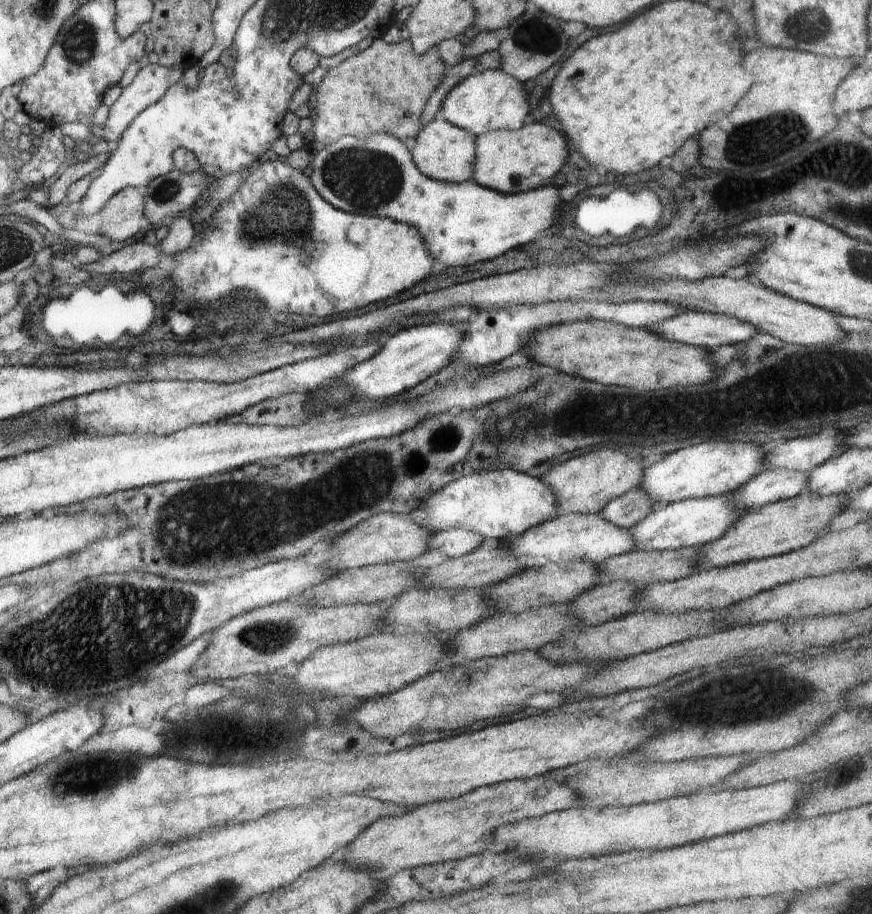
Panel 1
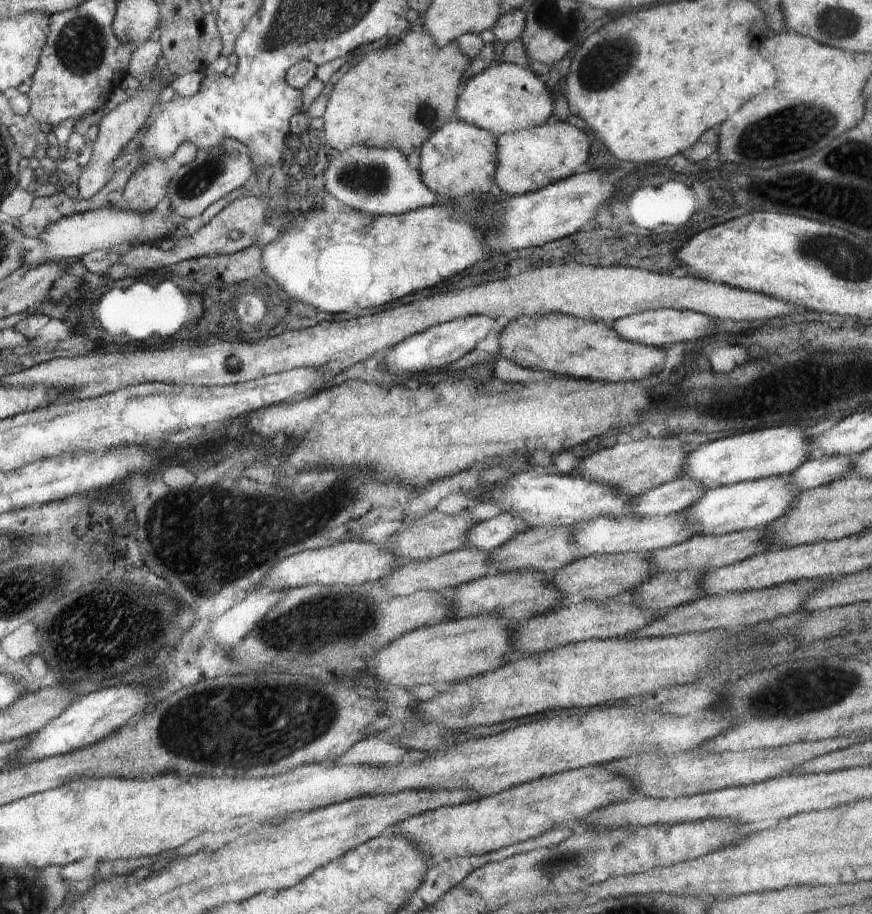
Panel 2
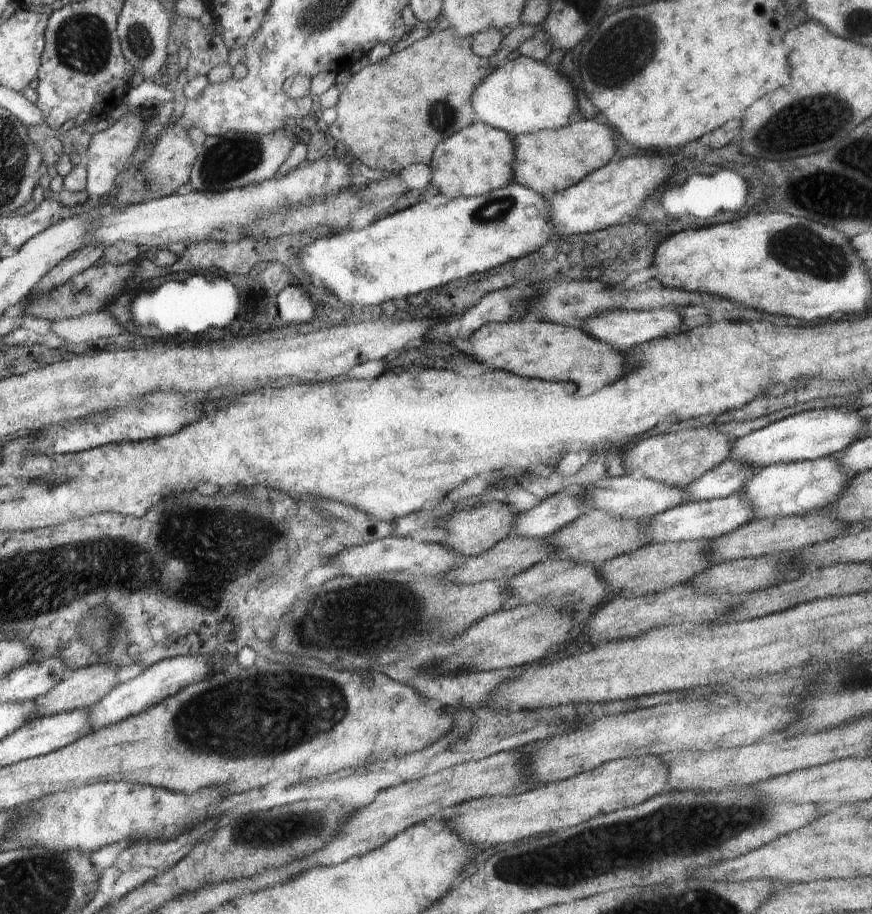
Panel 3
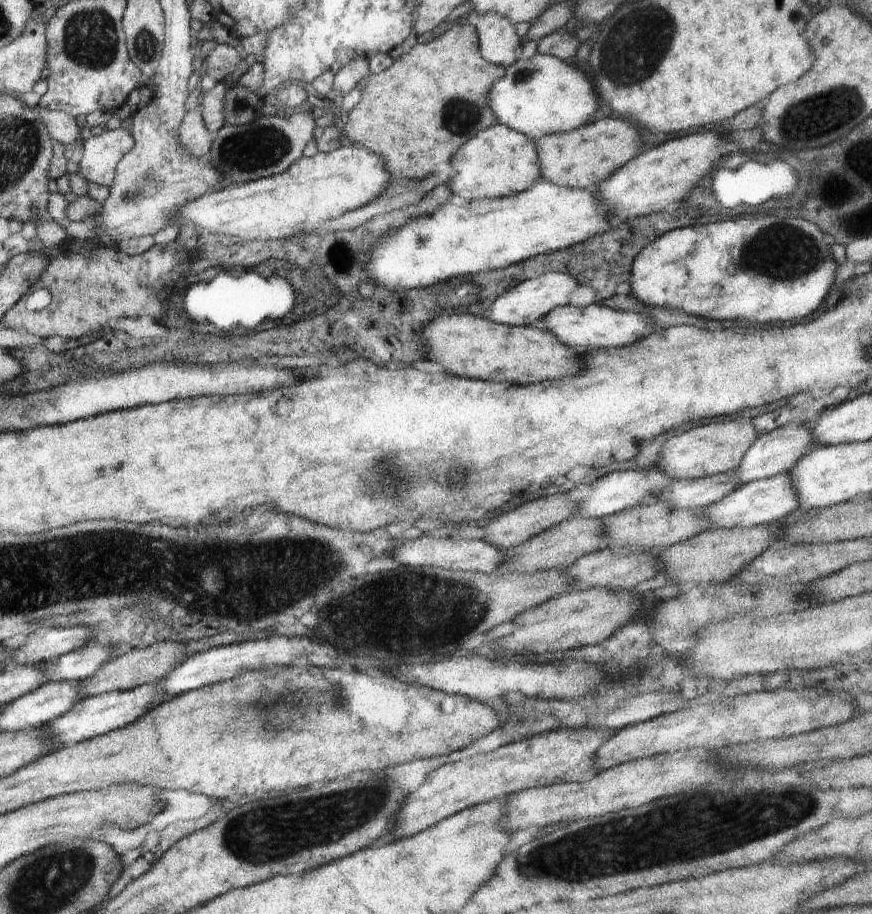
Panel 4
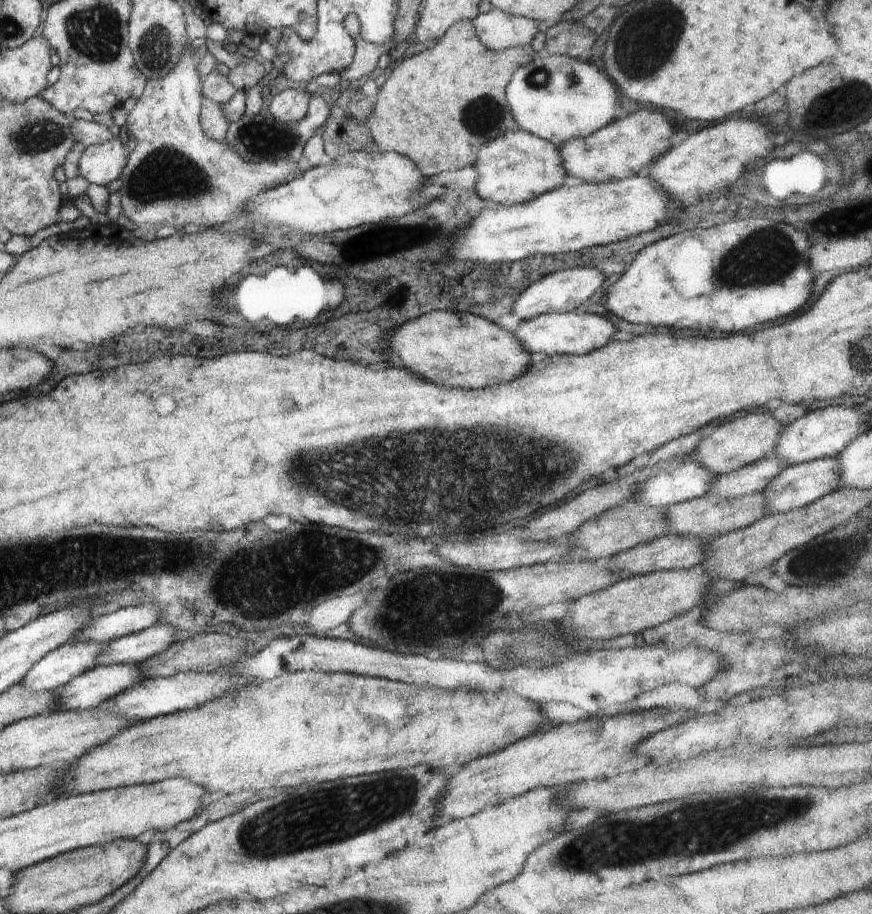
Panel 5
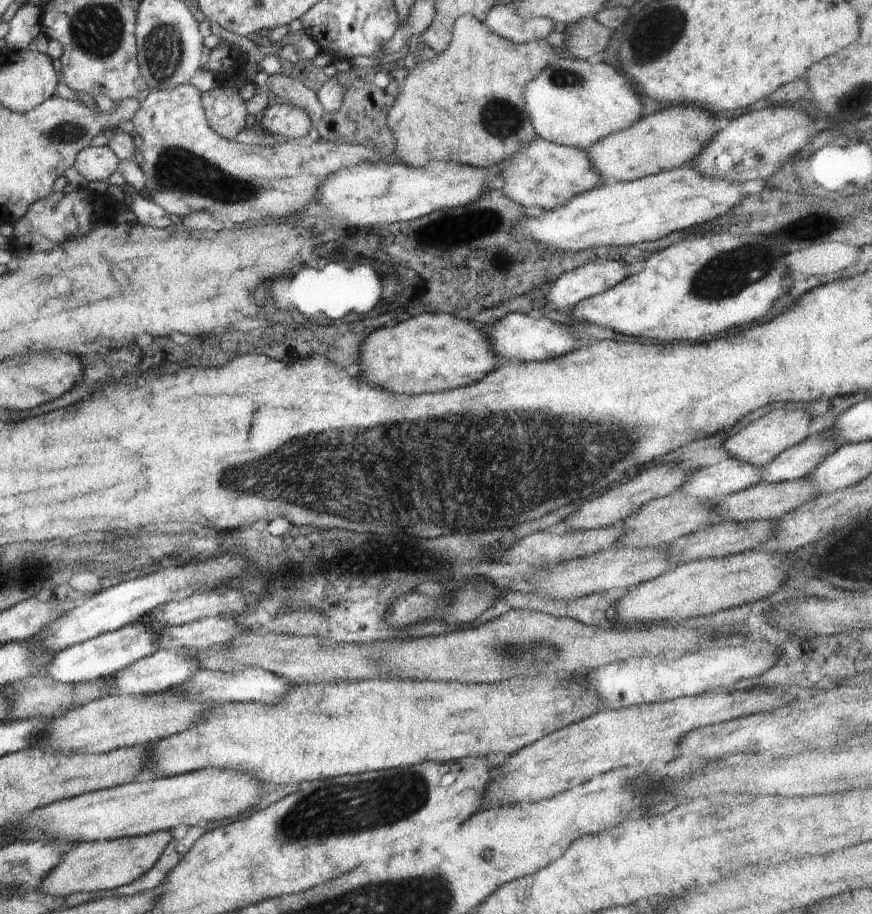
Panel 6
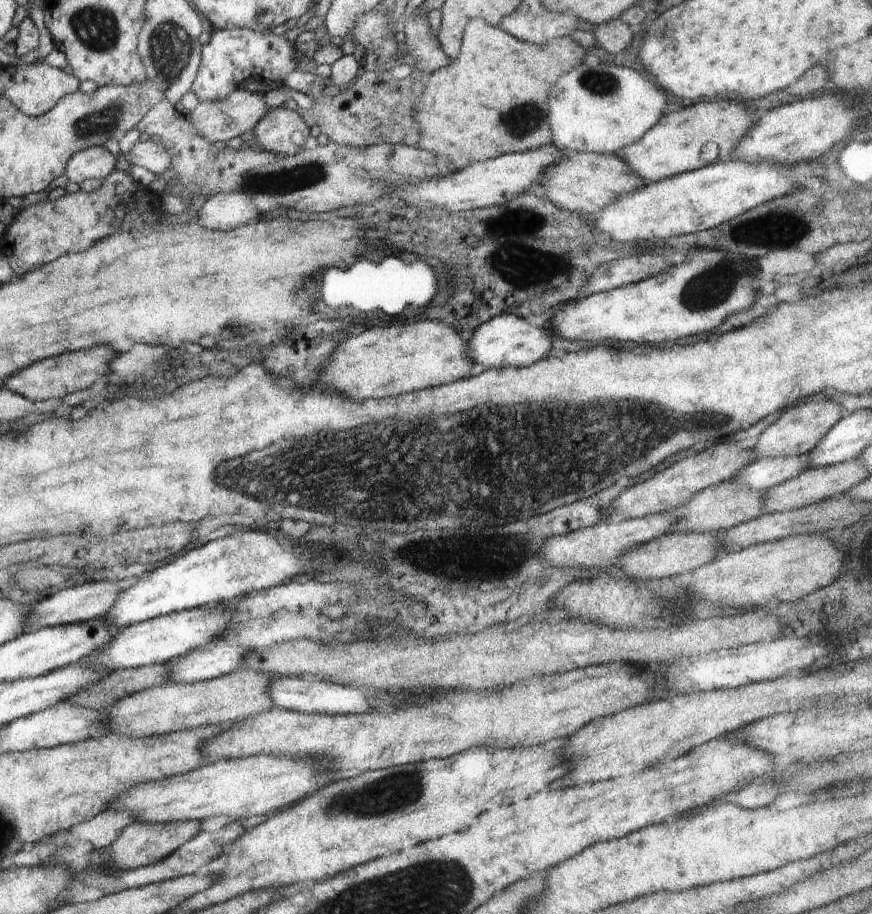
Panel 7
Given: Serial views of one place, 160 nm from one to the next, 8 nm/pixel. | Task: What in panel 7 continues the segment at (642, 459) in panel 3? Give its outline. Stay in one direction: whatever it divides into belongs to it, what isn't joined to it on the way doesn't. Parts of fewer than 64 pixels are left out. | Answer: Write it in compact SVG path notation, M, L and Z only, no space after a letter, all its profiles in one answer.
M833 399L812 400L784 410L779 420L759 435L754 446L758 457L782 457L808 455L822 440L822 437L842 418L843 408Z

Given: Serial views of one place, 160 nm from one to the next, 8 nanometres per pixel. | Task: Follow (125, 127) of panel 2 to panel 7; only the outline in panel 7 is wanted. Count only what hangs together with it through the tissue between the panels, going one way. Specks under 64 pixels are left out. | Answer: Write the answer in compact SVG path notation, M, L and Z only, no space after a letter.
M93 146L73 154L66 175L69 182L80 184L87 178L105 179L114 170L116 170L116 157L104 146Z

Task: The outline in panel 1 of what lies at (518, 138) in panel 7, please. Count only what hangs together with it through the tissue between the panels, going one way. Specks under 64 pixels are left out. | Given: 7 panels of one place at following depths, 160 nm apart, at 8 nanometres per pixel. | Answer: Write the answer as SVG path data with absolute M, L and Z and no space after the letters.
M374 39L370 48L344 60L336 68L325 68L326 76L313 90L311 99L311 139L316 147L332 144L342 136L367 138L384 132L403 143L415 139L423 128L422 110L445 74L445 66L436 47L425 54L414 54L410 39L388 44Z

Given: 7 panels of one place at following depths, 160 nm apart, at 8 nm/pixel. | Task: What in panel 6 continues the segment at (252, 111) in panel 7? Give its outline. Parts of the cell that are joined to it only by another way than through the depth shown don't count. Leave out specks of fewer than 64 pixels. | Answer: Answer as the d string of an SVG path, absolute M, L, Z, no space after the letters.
M216 85L203 94L203 108L209 125L219 135L234 141L245 127L249 112L240 97L239 89L232 85Z

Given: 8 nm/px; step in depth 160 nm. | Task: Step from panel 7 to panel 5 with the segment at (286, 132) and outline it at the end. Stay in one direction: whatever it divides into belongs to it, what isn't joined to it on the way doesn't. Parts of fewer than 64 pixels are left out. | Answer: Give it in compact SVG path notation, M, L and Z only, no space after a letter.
M288 88L274 96L270 104L270 113L276 120L299 122L306 116L311 100L310 89Z

